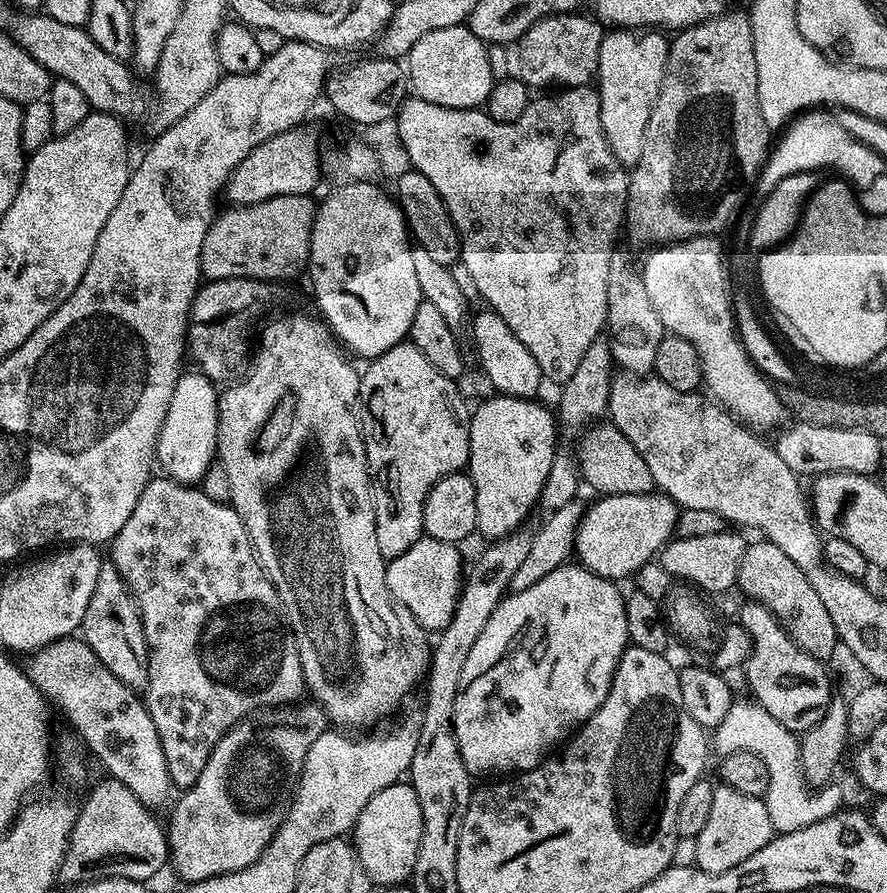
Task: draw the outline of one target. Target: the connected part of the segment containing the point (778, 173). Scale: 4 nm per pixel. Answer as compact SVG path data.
M804 114L791 121L790 127L783 133L780 141L775 141L774 147L769 151L764 162L764 169L754 185L754 196L757 201L767 198L778 182L799 172L811 172L813 169L832 168L835 164L848 164L852 155L858 150L858 144L848 136L846 130L838 126L838 122L831 115L816 116L820 114Z

